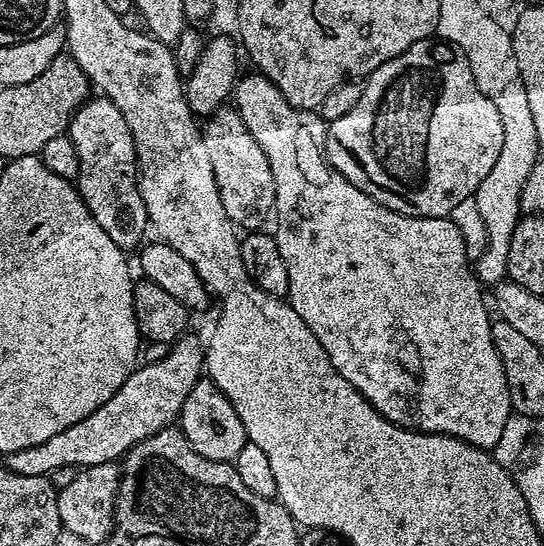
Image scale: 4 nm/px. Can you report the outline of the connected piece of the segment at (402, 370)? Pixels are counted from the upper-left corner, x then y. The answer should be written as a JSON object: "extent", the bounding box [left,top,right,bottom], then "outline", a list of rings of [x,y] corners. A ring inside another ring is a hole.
{"extent":[233,74,513,450],"outline":[[[258,74],[240,75],[233,93],[233,107],[239,112],[241,121],[249,128],[249,133],[257,140],[261,150],[268,156],[269,166],[272,167],[273,179],[276,182],[276,200],[273,209],[274,219],[279,219],[279,225],[273,229],[277,242],[277,250],[281,250],[281,258],[287,263],[289,286],[286,299],[293,310],[301,314],[305,326],[313,330],[317,342],[329,354],[329,362],[337,366],[337,374],[345,378],[369,401],[378,412],[389,422],[402,428],[413,428],[417,432],[436,432],[446,436],[455,436],[484,450],[493,450],[497,442],[501,442],[501,430],[505,430],[505,422],[513,415],[511,407],[511,391],[505,378],[505,370],[501,366],[501,358],[491,341],[491,325],[493,323],[489,304],[483,301],[484,289],[475,277],[474,267],[469,263],[465,254],[465,242],[461,242],[461,232],[446,216],[437,218],[421,218],[406,216],[400,212],[381,206],[369,194],[357,190],[353,182],[349,182],[336,168],[327,163],[324,149],[320,141],[326,137],[327,124],[318,111],[306,108],[294,108],[285,97],[279,93],[277,86]]]}

